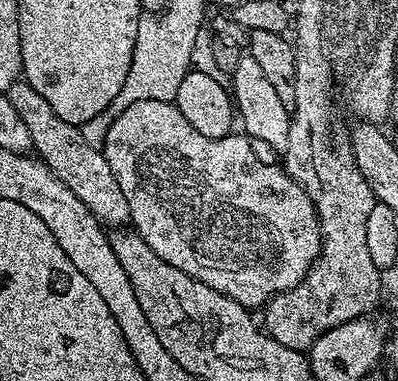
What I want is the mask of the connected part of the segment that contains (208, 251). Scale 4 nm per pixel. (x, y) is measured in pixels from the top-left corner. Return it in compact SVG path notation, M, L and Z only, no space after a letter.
M136 100L136 104L128 104L128 108L124 108L124 112L120 112L120 116L112 120L108 128L108 136L100 149L108 160L108 168L112 168L112 176L116 176L116 184L120 184L120 192L124 192L124 197L128 199L133 229L138 231L140 237L148 244L148 248L152 248L152 252L156 252L160 260L168 260L172 268L180 268L180 272L188 272L188 276L200 280L200 284L208 284L208 288L216 288L216 292L236 300L241 306L262 308L280 292L288 288L296 288L296 284L304 280L304 276L322 252L322 229L318 223L318 210L312 204L308 192L303 188L302 183L296 182L281 165L273 166L270 162L261 162L257 152L254 151L255 143L245 133L231 132L222 138L209 138L196 132L196 128L192 128L192 124L184 120L184 112L180 112L180 108L174 102Z

